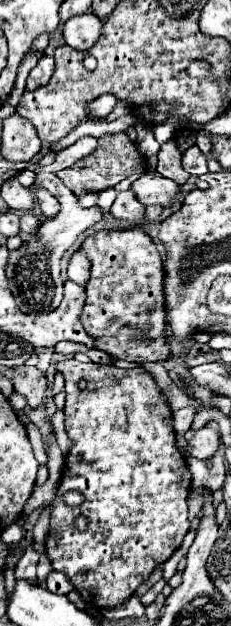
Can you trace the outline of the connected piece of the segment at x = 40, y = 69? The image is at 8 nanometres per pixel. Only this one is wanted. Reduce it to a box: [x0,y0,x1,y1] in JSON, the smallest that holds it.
[27,55,55,91]

